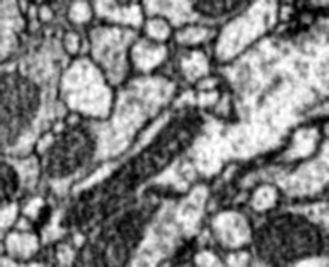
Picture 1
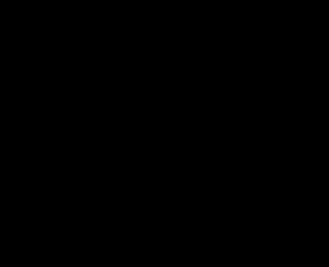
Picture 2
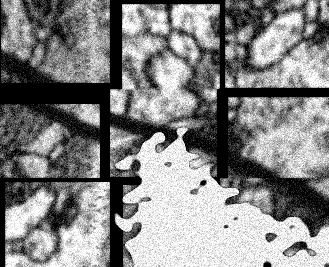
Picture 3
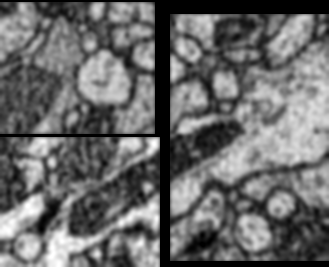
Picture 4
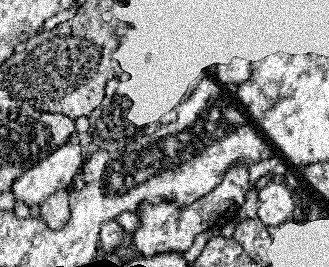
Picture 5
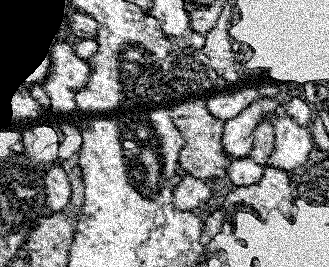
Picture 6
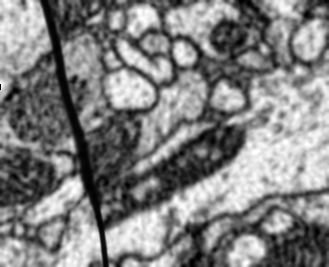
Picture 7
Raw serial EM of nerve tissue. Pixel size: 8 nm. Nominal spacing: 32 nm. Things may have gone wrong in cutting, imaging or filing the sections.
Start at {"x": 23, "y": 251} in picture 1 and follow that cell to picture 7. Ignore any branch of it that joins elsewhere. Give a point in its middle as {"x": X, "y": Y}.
{"x": 50, "y": 234}

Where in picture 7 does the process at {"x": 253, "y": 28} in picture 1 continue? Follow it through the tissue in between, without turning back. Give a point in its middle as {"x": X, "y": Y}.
{"x": 312, "y": 38}

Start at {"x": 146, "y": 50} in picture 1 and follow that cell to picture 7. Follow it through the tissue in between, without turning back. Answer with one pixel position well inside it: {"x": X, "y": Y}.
{"x": 159, "y": 70}

